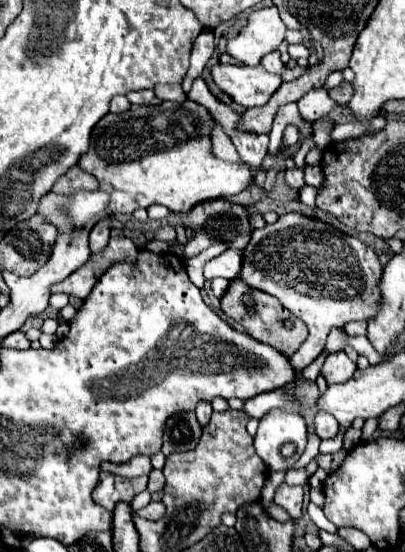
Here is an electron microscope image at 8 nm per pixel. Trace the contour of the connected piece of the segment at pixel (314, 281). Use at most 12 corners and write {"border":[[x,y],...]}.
{"border":[[316,217],[254,229],[238,279],[310,329],[374,315],[376,249]]}

